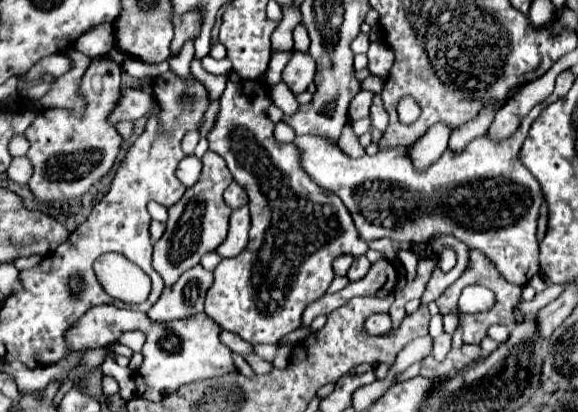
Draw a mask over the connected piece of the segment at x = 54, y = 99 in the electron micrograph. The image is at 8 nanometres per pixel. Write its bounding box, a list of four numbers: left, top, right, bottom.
[39,51,91,117]

